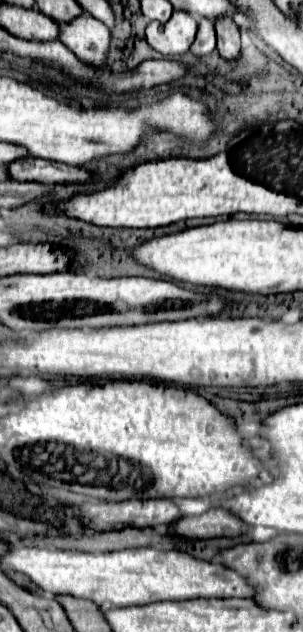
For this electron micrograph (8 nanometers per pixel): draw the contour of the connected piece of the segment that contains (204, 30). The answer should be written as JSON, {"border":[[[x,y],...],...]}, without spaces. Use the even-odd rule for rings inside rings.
{"border":[[[200,22],[198,24],[198,34],[196,40],[192,44],[192,54],[196,58],[204,58],[210,56],[216,50],[216,30],[214,30],[214,22]]]}

